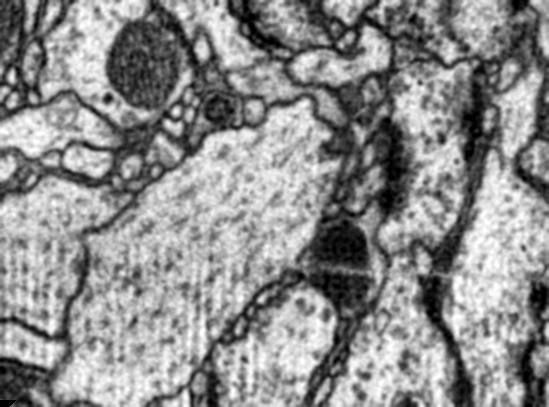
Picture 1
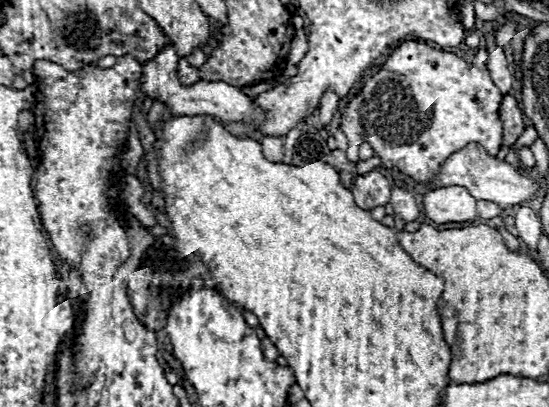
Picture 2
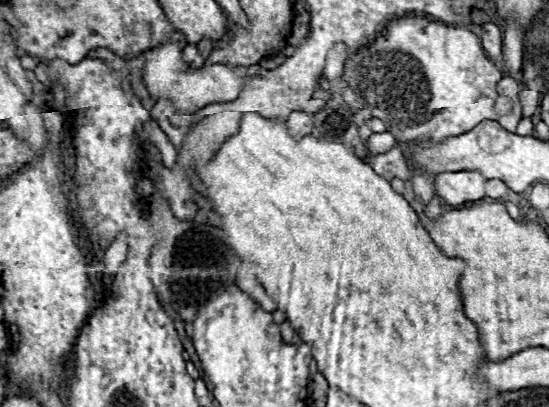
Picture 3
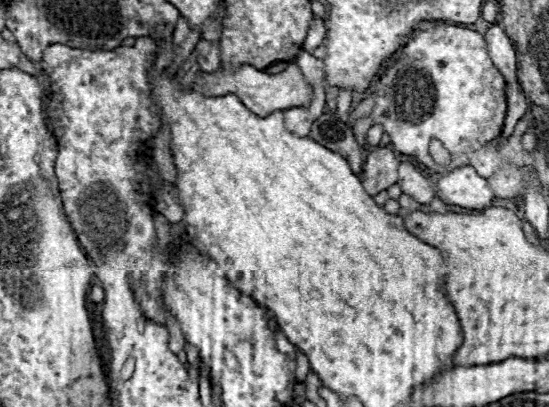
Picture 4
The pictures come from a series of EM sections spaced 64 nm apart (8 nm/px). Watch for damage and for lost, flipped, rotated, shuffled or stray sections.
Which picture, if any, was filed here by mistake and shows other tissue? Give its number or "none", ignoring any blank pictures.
none

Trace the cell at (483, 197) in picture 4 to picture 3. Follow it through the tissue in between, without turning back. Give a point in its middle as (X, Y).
(456, 188)

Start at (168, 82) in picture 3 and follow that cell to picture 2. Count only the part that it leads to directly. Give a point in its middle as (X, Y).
(160, 81)

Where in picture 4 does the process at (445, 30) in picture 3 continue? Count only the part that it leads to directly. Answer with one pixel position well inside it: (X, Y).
(444, 88)

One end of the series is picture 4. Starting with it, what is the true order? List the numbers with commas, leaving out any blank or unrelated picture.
4, 2, 1, 3

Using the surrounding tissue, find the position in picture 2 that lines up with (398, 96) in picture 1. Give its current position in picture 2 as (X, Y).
(116, 109)

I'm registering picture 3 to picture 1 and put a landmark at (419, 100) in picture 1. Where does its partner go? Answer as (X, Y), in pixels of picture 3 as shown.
(103, 98)

